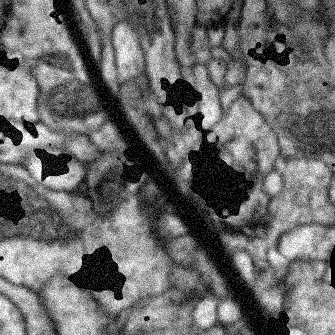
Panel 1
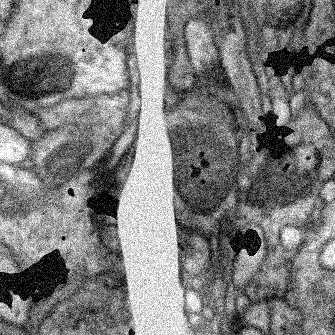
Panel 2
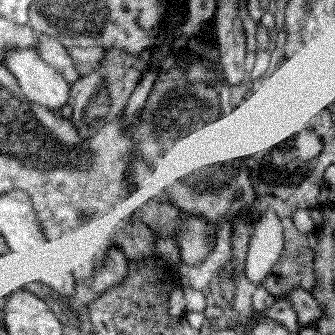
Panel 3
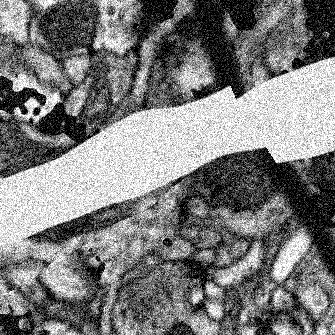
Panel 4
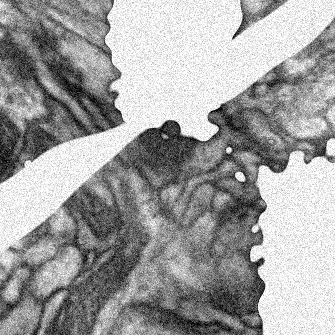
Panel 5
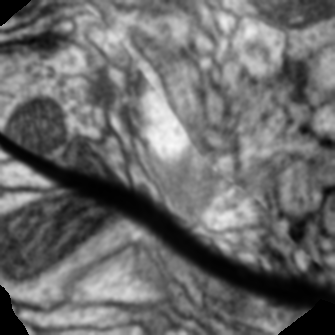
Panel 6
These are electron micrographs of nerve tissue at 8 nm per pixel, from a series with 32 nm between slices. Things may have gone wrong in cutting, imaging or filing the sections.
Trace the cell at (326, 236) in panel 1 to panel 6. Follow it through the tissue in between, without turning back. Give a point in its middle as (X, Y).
(329, 122)

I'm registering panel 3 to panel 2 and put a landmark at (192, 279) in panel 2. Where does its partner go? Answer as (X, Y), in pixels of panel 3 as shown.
(192, 275)

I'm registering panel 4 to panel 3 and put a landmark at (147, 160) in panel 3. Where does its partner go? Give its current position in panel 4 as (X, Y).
(198, 198)

